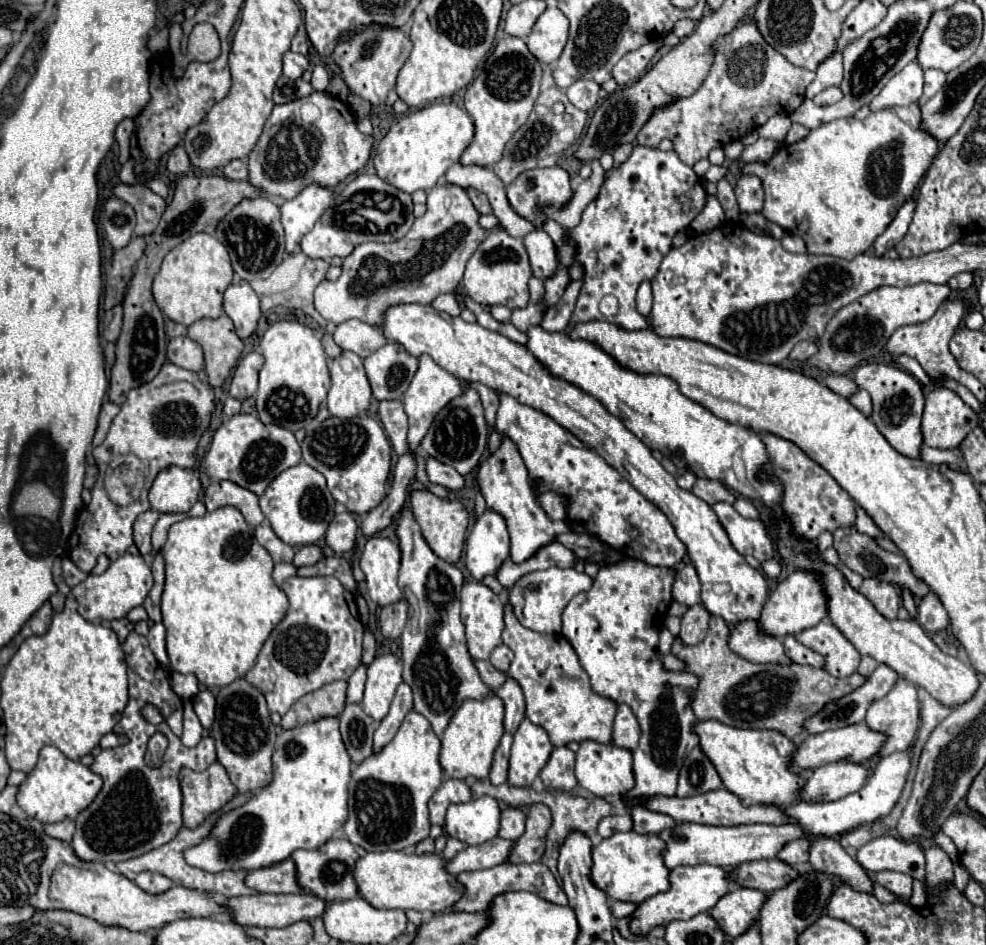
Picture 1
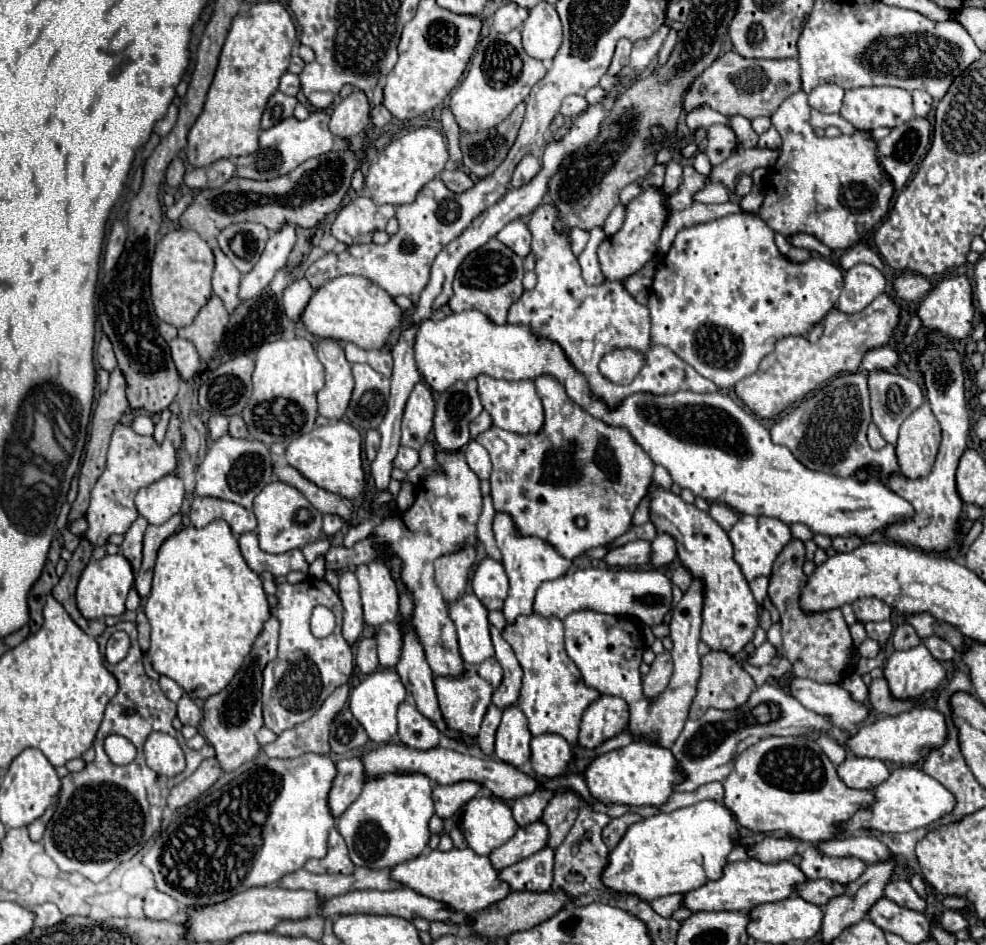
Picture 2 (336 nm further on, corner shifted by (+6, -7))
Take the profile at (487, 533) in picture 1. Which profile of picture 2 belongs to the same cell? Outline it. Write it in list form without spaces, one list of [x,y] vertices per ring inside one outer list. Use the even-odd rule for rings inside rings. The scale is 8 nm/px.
[[[494,558],[480,562],[472,578],[472,590],[490,612],[502,610],[508,596],[508,576],[504,572],[504,566]]]

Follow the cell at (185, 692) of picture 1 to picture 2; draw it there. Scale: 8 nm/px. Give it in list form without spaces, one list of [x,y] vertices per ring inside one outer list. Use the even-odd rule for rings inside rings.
[[[160,676],[158,684],[160,684],[162,692],[164,692],[172,702],[178,702],[178,700],[180,700],[180,696],[184,694],[184,690],[182,690],[182,688],[172,680],[172,678],[168,678],[168,676]]]

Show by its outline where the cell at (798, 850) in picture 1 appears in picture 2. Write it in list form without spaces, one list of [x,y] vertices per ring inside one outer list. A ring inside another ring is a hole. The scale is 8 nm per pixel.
[[[852,834],[852,836],[846,836],[844,840],[820,842],[818,850],[826,852],[826,856],[852,856],[866,864],[878,864],[894,858],[888,846],[870,834],[858,834],[858,836]]]

